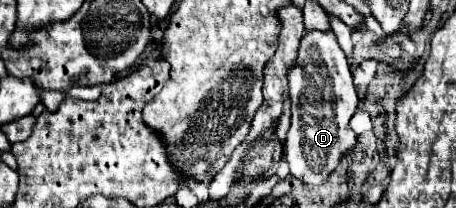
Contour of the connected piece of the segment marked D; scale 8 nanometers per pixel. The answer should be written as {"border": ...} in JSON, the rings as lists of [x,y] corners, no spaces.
{"border":[[[332,31],[330,33],[304,33],[300,41],[300,49],[298,49],[298,65],[290,69],[288,81],[290,81],[290,97],[292,97],[292,125],[284,141],[286,161],[290,167],[290,175],[300,179],[306,189],[314,189],[316,185],[322,185],[336,171],[340,159],[356,147],[356,139],[358,139],[356,133],[348,125],[352,115],[356,113],[358,95],[352,83],[350,63],[344,51],[340,49]]]}

